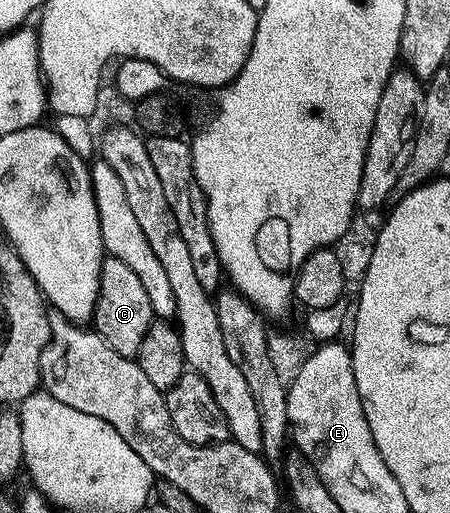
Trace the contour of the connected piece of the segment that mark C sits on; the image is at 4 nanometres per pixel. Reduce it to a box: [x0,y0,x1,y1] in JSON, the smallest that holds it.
[93,258,157,360]

